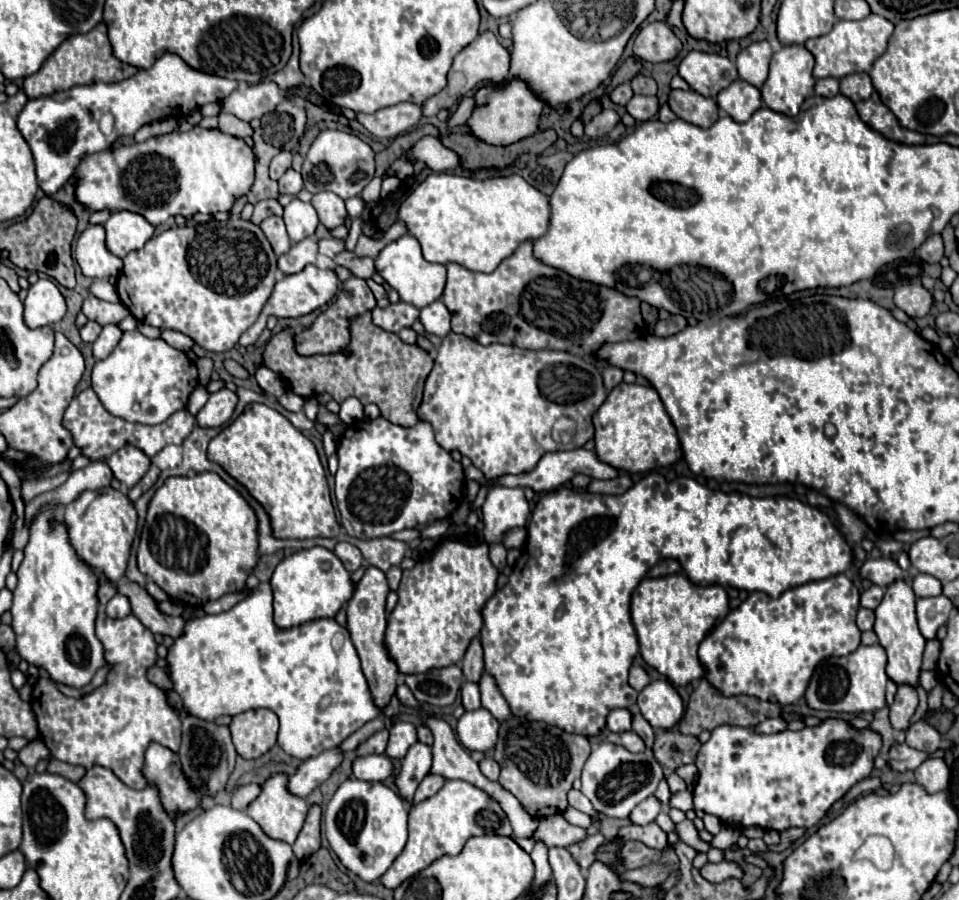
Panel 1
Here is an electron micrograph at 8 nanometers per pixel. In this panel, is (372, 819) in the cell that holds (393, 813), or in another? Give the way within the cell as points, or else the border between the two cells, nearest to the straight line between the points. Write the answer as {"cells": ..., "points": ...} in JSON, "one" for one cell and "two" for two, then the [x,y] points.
{"cells":"one","points":[[394,806]]}

